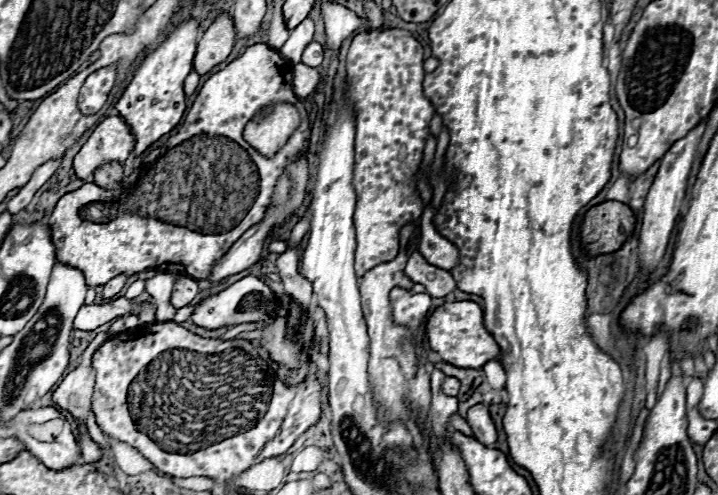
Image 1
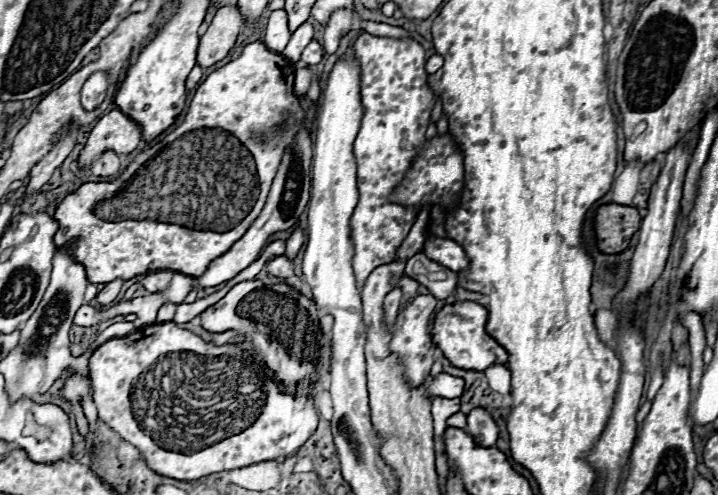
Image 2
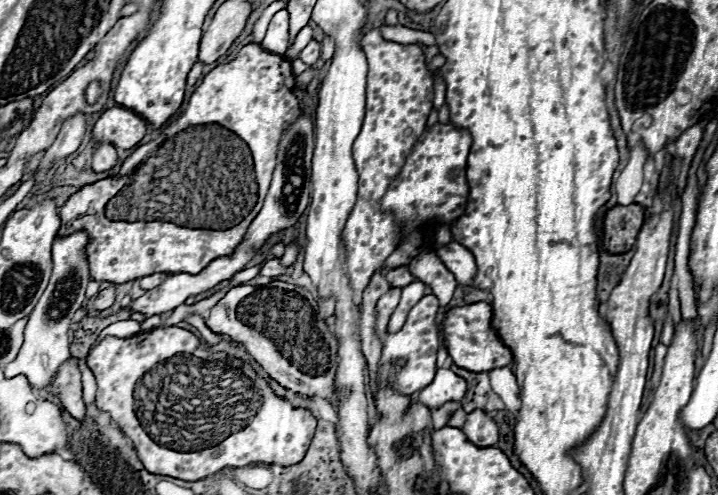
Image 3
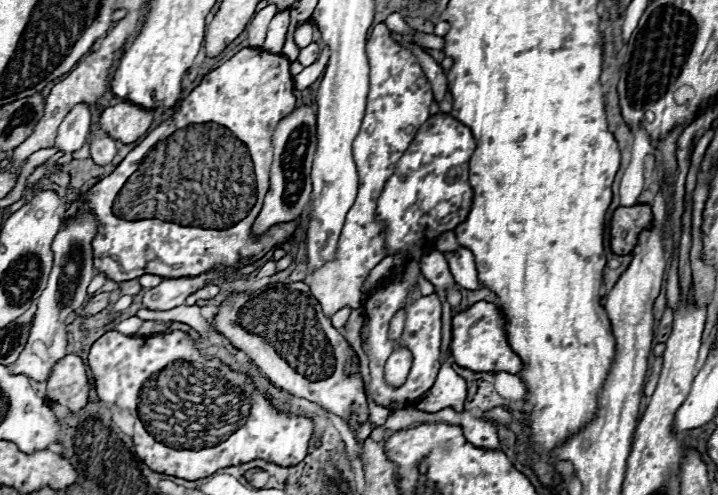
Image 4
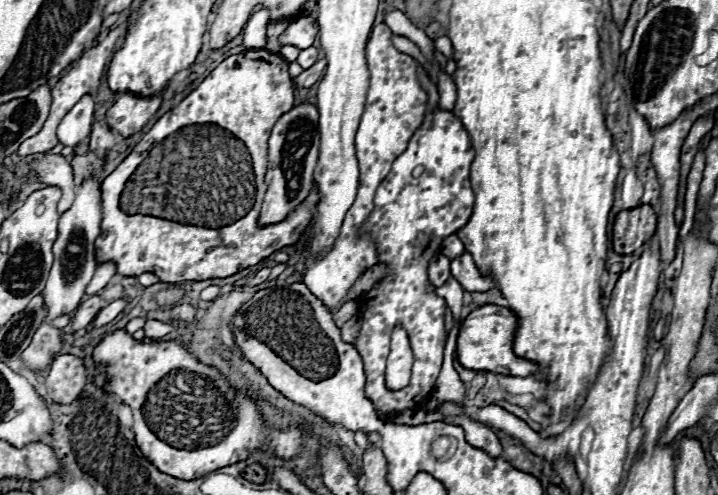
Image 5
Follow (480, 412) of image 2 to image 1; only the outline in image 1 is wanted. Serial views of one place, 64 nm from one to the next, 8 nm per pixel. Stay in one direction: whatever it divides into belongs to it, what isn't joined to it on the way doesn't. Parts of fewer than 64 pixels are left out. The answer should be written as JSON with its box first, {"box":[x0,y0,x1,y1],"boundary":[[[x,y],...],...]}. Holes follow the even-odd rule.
{"box":[468,404,496,444],"boundary":[[[476,404],[468,410],[468,424],[472,426],[472,432],[474,432],[474,438],[482,444],[494,444],[496,442],[496,428],[494,428],[494,422],[490,418],[490,412],[484,404]]]}

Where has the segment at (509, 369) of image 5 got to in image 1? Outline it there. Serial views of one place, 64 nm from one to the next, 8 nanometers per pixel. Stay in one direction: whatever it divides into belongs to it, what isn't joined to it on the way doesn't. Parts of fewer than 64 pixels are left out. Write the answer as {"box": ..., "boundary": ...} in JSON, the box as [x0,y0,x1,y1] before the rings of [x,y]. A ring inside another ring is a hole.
{"box":[426,300,500,368],"boundary":[[[472,300],[444,302],[438,306],[426,322],[426,338],[432,352],[458,368],[482,368],[488,360],[500,358],[498,344],[482,324],[482,308]]]}

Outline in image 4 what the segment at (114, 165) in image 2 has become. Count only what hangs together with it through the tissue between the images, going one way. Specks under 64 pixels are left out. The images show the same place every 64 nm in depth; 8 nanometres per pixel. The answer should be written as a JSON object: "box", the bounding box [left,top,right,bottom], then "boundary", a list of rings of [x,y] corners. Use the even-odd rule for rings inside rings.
{"box":[90,134,116,166],"boundary":[[[96,134],[92,138],[92,144],[90,144],[90,152],[92,152],[92,160],[94,164],[98,166],[106,166],[114,160],[116,156],[116,140],[112,140],[110,136],[106,134]]]}

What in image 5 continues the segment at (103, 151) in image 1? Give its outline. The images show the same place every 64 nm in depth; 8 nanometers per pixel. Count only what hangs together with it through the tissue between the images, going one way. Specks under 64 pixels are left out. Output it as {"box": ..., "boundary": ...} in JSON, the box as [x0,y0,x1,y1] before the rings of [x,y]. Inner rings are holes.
{"box":[106,94,162,138],"boundary":[[[122,94],[118,102],[106,112],[106,124],[122,138],[130,138],[150,122],[150,118],[156,114],[160,106],[160,100],[162,96],[144,100],[132,94]]]}

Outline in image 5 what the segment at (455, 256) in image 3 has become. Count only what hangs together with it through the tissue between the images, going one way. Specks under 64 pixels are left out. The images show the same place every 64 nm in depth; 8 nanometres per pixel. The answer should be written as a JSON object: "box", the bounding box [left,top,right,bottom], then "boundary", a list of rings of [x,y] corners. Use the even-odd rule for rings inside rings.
{"box":[452,252,494,292],"boundary":[[[464,252],[462,256],[452,260],[452,276],[468,292],[486,292],[486,290],[494,288],[494,280],[492,278],[484,278],[480,274],[480,270],[474,266],[474,260],[472,260],[470,252]]]}

